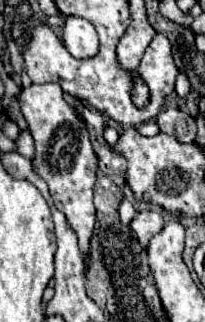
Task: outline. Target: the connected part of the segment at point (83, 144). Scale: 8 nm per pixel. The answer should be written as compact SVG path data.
M33 83L19 95L21 113L29 125L35 139L35 159L33 169L47 181L53 203L65 213L69 225L75 229L81 253L89 253L89 239L95 225L93 207L93 187L97 183L99 159L93 151L89 131L83 127L83 119L75 109L63 99L63 89L59 83Z

